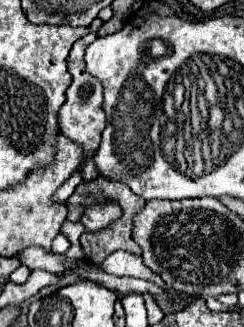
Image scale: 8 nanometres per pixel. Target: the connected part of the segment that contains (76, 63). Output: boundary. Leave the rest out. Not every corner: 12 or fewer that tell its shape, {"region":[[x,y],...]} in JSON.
{"region":[[84,50],[68,54],[72,84],[60,112],[60,132],[90,156],[84,180],[98,178],[92,154],[106,128],[102,86],[84,70]]}

